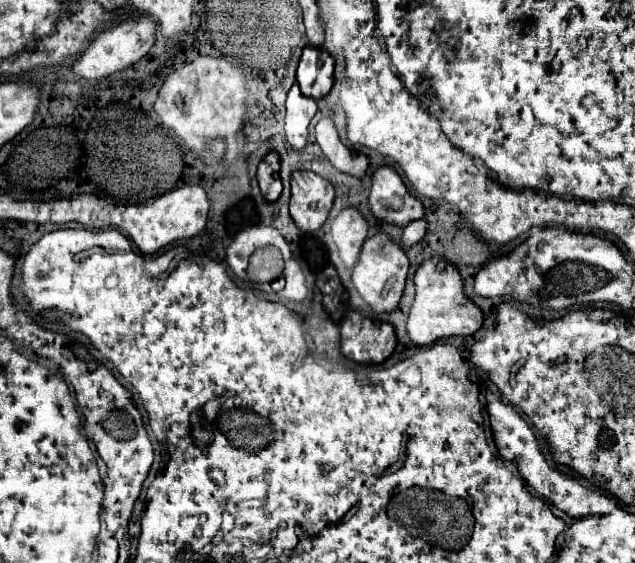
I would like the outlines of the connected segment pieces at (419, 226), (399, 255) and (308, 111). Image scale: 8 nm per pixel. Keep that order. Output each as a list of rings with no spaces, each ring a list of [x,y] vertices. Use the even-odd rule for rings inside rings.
[[[421,218],[421,220],[415,220],[415,222],[409,222],[405,228],[403,228],[403,246],[413,246],[417,244],[423,236],[425,236],[425,230],[427,230],[427,222]]]
[[[377,232],[375,236],[365,240],[359,262],[351,276],[351,282],[353,282],[355,290],[361,294],[361,298],[367,302],[367,306],[375,314],[383,314],[383,312],[391,312],[397,308],[403,288],[405,288],[407,270],[409,270],[409,260],[407,260],[403,248],[399,244],[395,244],[387,234]]]
[[[293,84],[287,94],[287,116],[285,116],[285,134],[293,150],[303,150],[307,146],[307,126],[317,112],[313,98],[301,94],[299,86]]]

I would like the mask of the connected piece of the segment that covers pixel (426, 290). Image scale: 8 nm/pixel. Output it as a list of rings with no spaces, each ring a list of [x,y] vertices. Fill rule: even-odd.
[[[431,258],[423,262],[415,272],[415,300],[407,316],[407,336],[413,344],[433,344],[439,338],[471,336],[483,324],[483,312],[463,294],[463,282],[451,262],[443,258]]]

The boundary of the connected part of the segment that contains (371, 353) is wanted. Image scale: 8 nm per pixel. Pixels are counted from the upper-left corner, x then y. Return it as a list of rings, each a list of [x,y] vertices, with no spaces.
[[[351,312],[341,328],[341,352],[361,364],[381,364],[395,348],[395,332],[387,322],[375,322]]]

